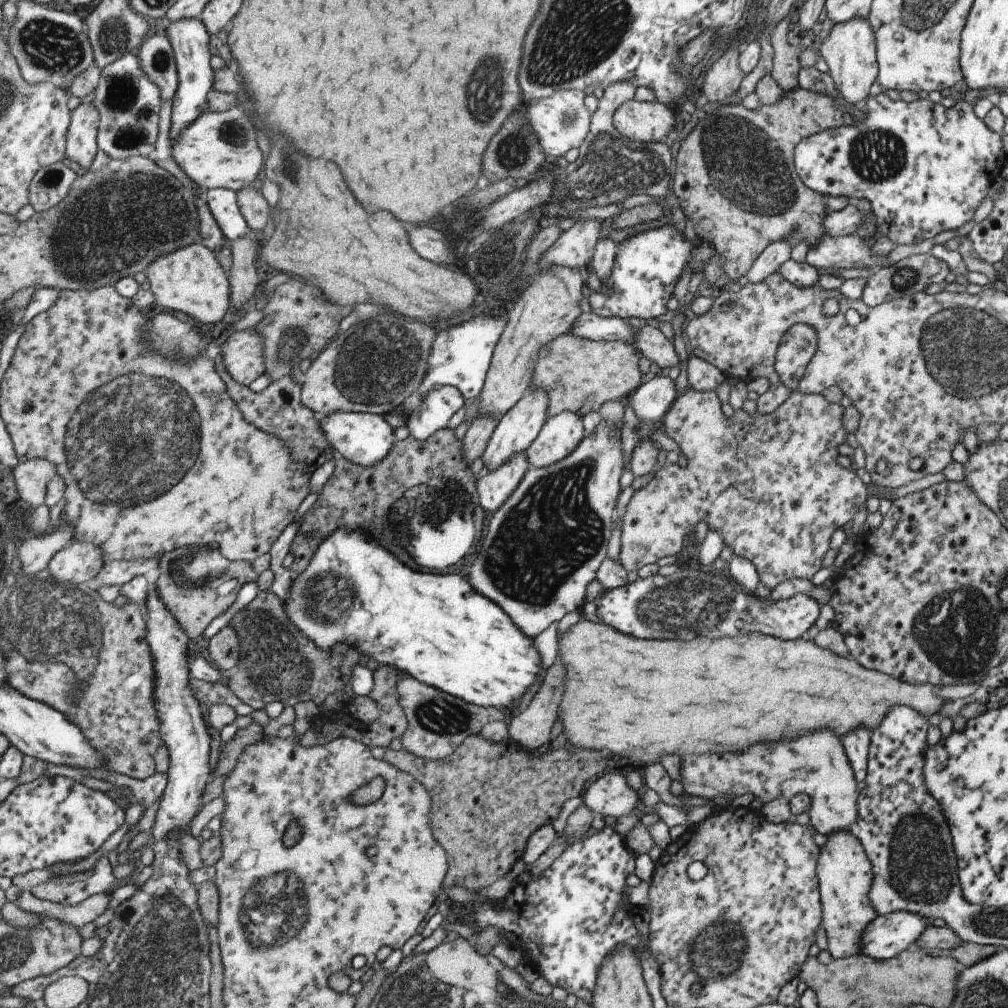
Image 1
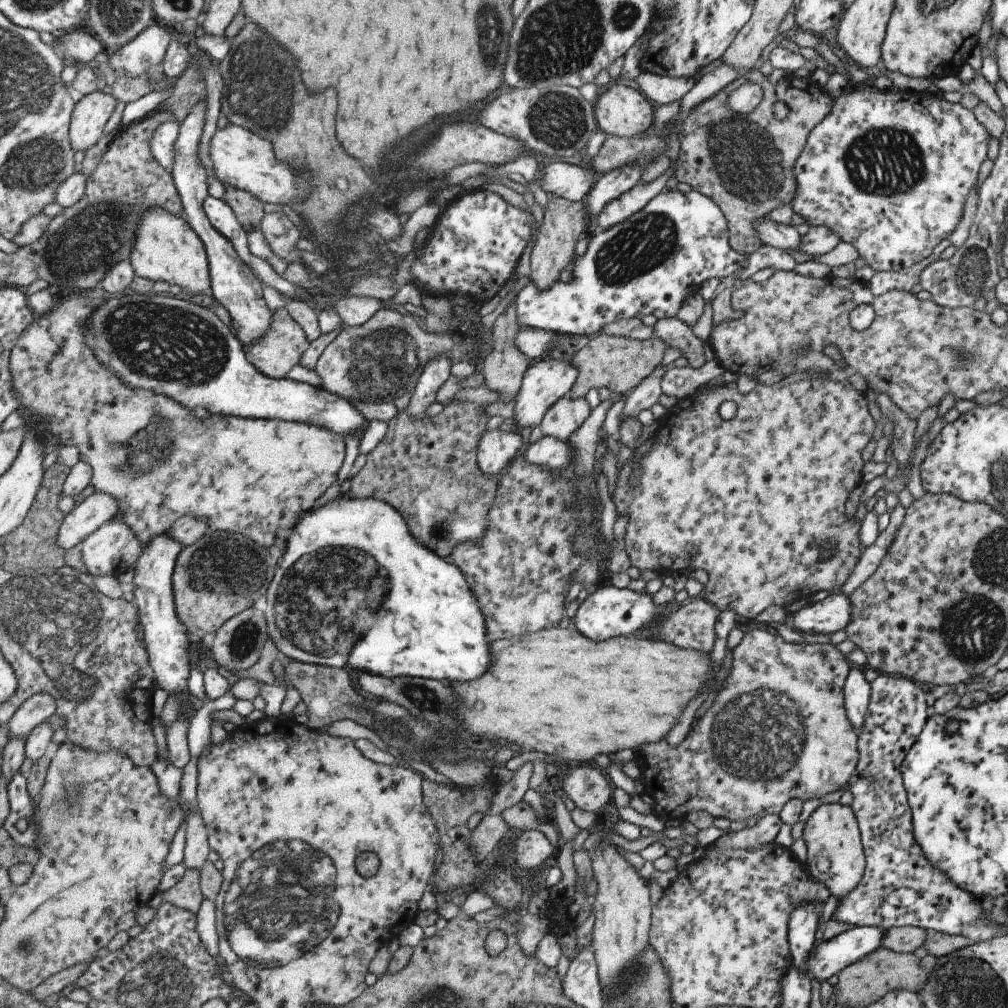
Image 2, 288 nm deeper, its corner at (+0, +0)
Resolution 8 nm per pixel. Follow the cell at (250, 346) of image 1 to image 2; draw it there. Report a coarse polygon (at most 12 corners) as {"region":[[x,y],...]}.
{"region":[[283,306],[271,332],[247,356],[263,374],[285,380],[313,342]]}

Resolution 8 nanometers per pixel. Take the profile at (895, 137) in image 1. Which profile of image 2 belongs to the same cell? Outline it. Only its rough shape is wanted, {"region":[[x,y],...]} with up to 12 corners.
{"region":[[855,84],[789,206],[871,270],[923,262],[987,160],[971,110]]}

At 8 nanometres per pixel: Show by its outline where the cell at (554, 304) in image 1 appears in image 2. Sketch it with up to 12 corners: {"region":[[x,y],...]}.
{"region":[[547,196],[531,254],[531,282],[555,284],[575,260],[581,202]]}

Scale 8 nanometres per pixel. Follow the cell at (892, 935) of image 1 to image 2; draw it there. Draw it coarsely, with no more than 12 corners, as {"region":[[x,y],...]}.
{"region":[[879,928],[831,932],[803,968],[829,976],[877,950]]}

